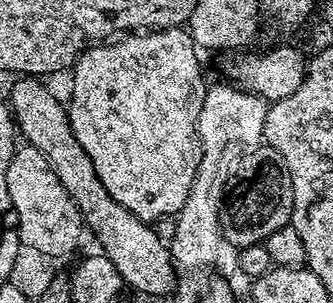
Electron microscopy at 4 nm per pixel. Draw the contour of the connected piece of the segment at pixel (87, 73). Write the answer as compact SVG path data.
M170 27L164 31L144 31L142 33L127 33L118 41L104 41L87 48L76 61L71 75L71 103L66 104L67 116L73 129L73 137L81 141L81 149L89 153L89 161L93 161L93 169L97 169L97 177L101 185L126 211L137 216L143 223L158 224L158 219L166 215L178 216L179 210L185 205L185 197L193 189L193 181L197 177L197 167L201 165L201 141L199 140L199 118L201 105L205 101L205 93L209 86L208 80L203 80L203 67L199 64L200 52L195 46L190 30L183 27Z

